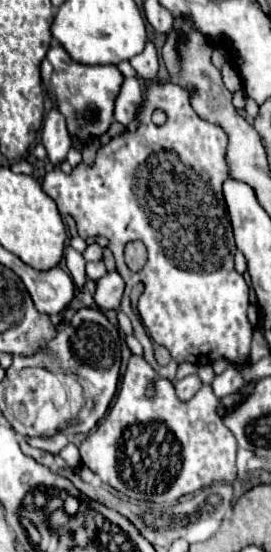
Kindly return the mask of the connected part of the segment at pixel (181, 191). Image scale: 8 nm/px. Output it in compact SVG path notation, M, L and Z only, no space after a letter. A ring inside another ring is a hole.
M169 82L145 88L145 104L137 114L137 120L139 120L137 130L133 132L125 130L123 134L115 136L107 146L99 148L93 166L79 164L77 168L73 168L73 174L65 174L59 168L47 172L43 178L43 190L57 202L61 214L69 214L75 218L81 238L89 236L109 238L109 246L115 256L116 270L127 284L125 296L129 296L133 284L137 282L145 284L145 292L141 294L137 306L141 322L149 330L149 336L157 344L163 344L173 358L165 368L153 366L159 378L175 382L175 370L183 362L211 364L217 358L227 358L233 364L245 364L249 358L249 346L253 334L253 328L247 320L249 288L245 278L237 274L237 270L233 268L233 248L229 248L223 240L223 238L233 238L221 190L223 182L229 178L229 168L225 162L227 136L219 126L201 120L193 112L187 90ZM155 108L167 112L167 122L163 126L155 126L151 122L151 114ZM135 238L143 240L149 252L149 260L145 268L139 272L131 272L127 268L123 254L125 244Z

